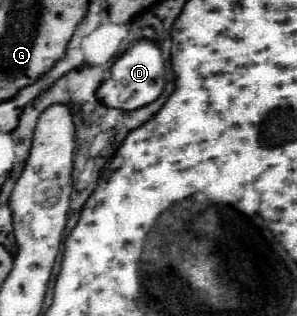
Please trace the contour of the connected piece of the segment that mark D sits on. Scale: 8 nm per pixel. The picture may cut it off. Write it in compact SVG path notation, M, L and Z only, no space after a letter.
M137 41L133 47L129 47L111 67L111 79L103 81L103 85L97 91L97 97L107 107L117 107L125 111L139 109L143 105L149 105L155 101L163 87L165 87L165 61L159 47L153 41Z

